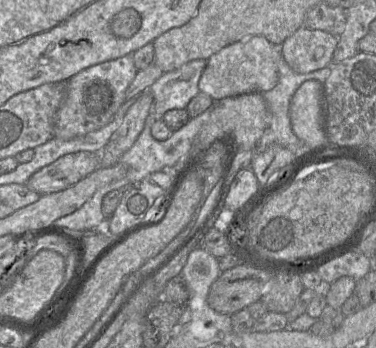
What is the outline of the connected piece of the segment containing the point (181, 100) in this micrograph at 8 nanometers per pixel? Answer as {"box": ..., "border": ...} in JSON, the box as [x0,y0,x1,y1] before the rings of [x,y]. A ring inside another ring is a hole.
{"box":[145,59,206,119],"border":[[[197,59],[174,71],[163,73],[145,91],[153,97],[155,119],[161,119],[172,109],[186,109],[190,100],[200,92],[198,83],[206,63],[205,59]]]}

